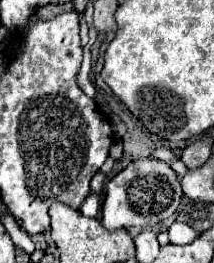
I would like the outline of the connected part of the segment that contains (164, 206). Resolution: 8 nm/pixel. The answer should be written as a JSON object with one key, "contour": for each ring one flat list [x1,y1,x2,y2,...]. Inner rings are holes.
{"contour":[[151,155,131,161,123,171,105,181,101,225,109,231,121,227,151,227,177,213,181,201,181,183,177,173,165,163]]}

